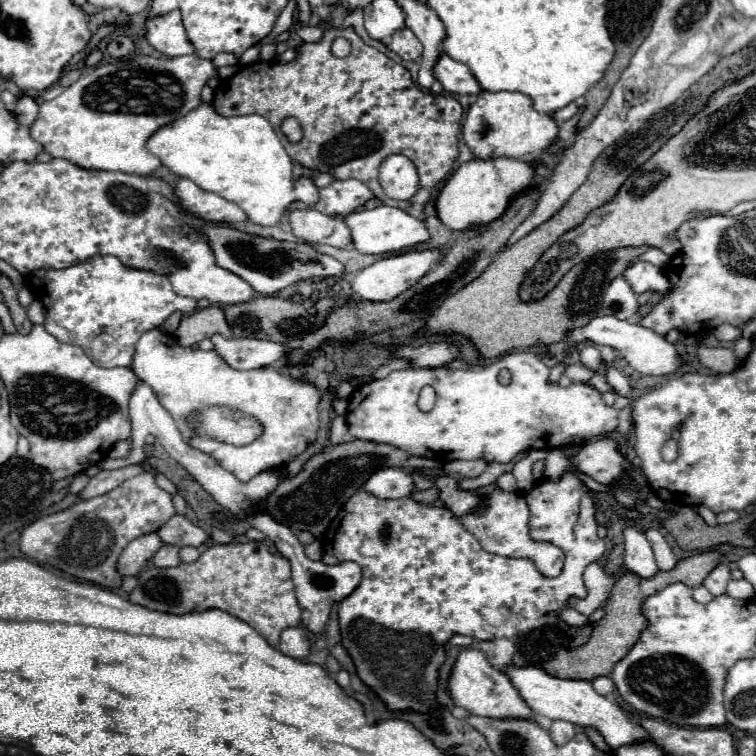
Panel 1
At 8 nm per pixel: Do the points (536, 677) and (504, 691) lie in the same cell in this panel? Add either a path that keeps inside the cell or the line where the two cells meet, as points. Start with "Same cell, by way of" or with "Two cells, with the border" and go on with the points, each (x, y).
Two cells, with the border (501, 669), (508, 676), (512, 686), (516, 688), (524, 702), (534, 711), (536, 718)

